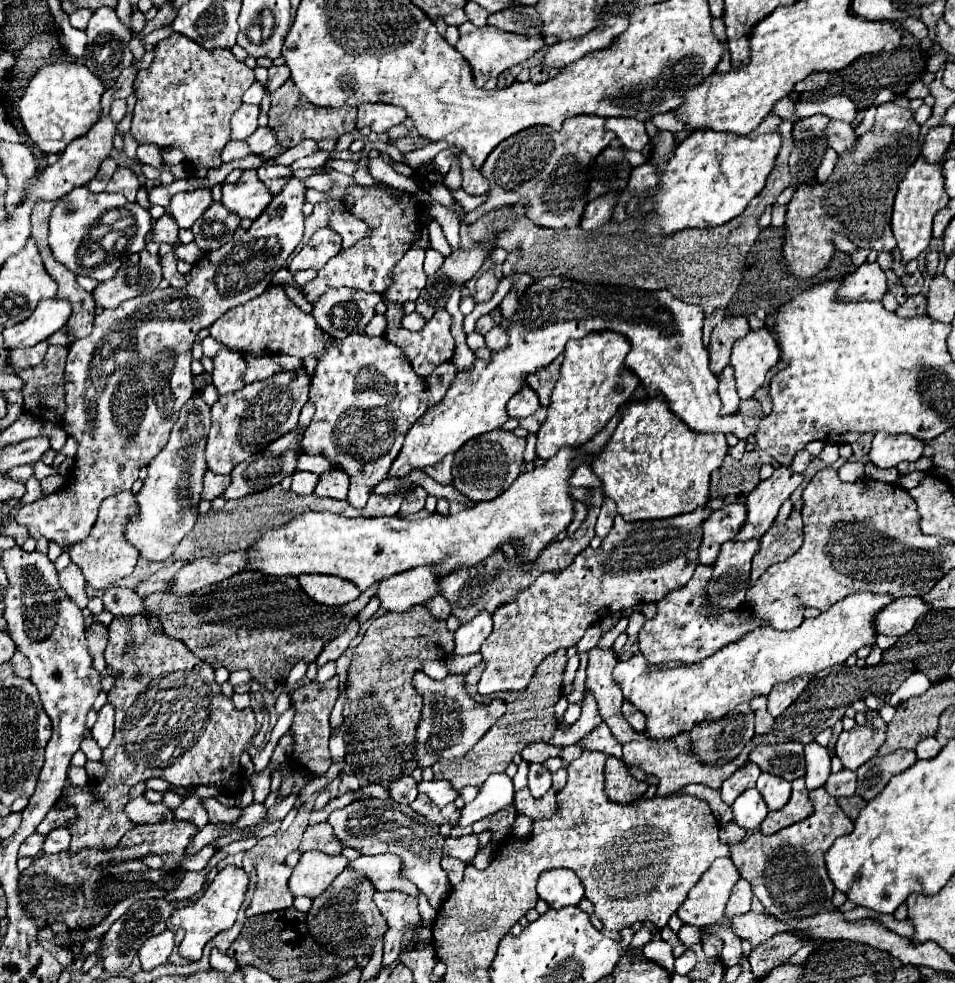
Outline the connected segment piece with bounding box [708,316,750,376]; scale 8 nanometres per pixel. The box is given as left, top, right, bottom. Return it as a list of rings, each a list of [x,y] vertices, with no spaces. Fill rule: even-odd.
[[[728,316],[722,320],[722,324],[718,324],[712,334],[710,334],[710,344],[708,344],[708,352],[710,352],[710,370],[720,376],[722,370],[728,366],[730,360],[730,350],[732,344],[740,338],[748,334],[748,320],[746,316]]]

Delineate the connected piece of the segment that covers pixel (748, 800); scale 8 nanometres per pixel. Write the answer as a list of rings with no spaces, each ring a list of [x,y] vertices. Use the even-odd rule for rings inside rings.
[[[756,788],[742,792],[730,808],[732,808],[732,822],[736,822],[740,828],[746,830],[756,830],[768,814],[768,808]]]

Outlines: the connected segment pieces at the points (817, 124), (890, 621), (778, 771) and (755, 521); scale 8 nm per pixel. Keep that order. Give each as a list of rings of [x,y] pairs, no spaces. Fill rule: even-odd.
[[[814,114],[810,118],[802,118],[794,124],[794,128],[792,128],[794,148],[792,148],[792,154],[788,160],[794,184],[790,184],[776,198],[776,204],[788,204],[792,200],[798,184],[804,182],[806,178],[810,178],[816,172],[816,168],[820,166],[820,162],[828,150],[828,140],[824,138],[828,124],[830,124],[830,118],[824,114]],[[802,168],[812,168],[812,174]]]
[[[920,596],[896,598],[876,616],[876,632],[886,636],[902,636],[910,632],[916,620],[924,616],[928,610],[930,604],[926,604]]]
[[[798,742],[756,744],[754,752],[750,752],[750,762],[754,762],[762,772],[792,782],[794,778],[804,776],[804,746]]]
[[[786,466],[774,470],[768,480],[762,480],[746,498],[746,522],[734,540],[758,540],[772,526],[782,502],[800,482],[802,474],[792,474]]]

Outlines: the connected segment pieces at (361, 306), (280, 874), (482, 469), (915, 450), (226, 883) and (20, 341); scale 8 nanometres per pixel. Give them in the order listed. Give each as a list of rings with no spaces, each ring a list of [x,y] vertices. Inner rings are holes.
[[[334,288],[312,304],[312,316],[318,326],[332,338],[344,338],[354,332],[364,332],[366,324],[374,316],[376,304],[382,300],[382,294]]]
[[[262,858],[256,862],[256,872],[258,872],[258,884],[254,898],[246,910],[246,916],[250,918],[254,914],[290,908],[294,896],[290,894],[286,882],[292,874],[292,868],[288,868],[286,864],[278,864],[272,858]]]
[[[494,430],[474,440],[468,440],[456,454],[452,466],[452,486],[472,502],[492,500],[502,494],[522,470],[522,454],[526,448],[526,438],[518,438],[514,432]]]
[[[878,432],[872,442],[872,450],[868,458],[878,466],[878,468],[892,468],[900,462],[914,462],[922,456],[924,442],[910,436],[910,434],[898,434],[890,436],[886,432]]]
[[[226,866],[222,868],[216,878],[210,882],[210,886],[206,888],[206,892],[196,900],[192,902],[190,906],[184,906],[180,910],[176,910],[170,920],[166,922],[166,928],[168,930],[182,930],[184,936],[180,940],[180,956],[196,962],[200,960],[202,956],[202,948],[204,944],[214,938],[216,934],[220,934],[222,930],[228,930],[232,928],[234,920],[236,920],[236,914],[238,914],[238,908],[242,906],[244,902],[244,896],[246,896],[246,890],[248,890],[248,882],[250,882],[250,876],[242,870],[242,868],[236,868],[236,866]]]
[[[40,300],[36,310],[24,322],[4,328],[4,348],[30,348],[58,332],[70,318],[70,304],[66,300]]]

